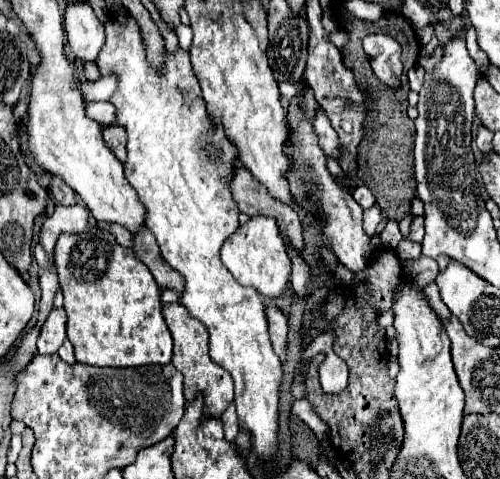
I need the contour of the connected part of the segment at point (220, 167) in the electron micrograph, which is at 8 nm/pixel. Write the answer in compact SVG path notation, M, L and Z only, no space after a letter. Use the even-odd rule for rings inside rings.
M110 18L106 24L106 44L96 58L102 74L116 74L120 78L118 90L110 98L116 106L116 124L128 130L128 160L124 162L126 180L138 192L138 200L144 204L144 224L154 234L162 258L186 280L186 290L182 292L180 302L188 312L200 320L210 334L210 356L216 364L226 368L234 378L234 402L238 410L238 424L242 430L250 432L250 452L256 454L262 462L272 462L278 458L278 420L280 420L280 386L282 386L282 362L274 354L266 308L260 300L258 290L242 286L220 262L220 248L226 238L238 230L238 208L230 196L228 180L236 164L238 152L226 138L222 128L212 130L212 120L206 112L200 84L194 78L190 56L184 50L178 50L174 56L166 56L164 72L160 74L146 62L142 38L138 24L130 18L126 26L120 26L118 20Z

